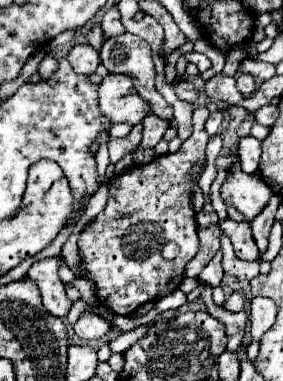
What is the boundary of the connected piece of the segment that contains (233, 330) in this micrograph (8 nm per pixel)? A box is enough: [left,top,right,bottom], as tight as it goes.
[202,285,246,352]

